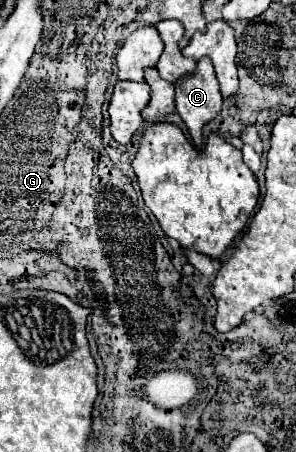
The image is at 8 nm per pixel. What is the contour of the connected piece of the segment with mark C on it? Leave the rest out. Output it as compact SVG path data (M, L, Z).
M210 58L198 62L194 74L176 82L176 112L184 120L196 146L202 144L202 130L222 110L222 96Z

